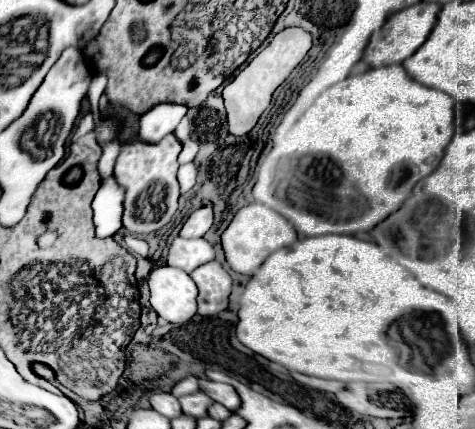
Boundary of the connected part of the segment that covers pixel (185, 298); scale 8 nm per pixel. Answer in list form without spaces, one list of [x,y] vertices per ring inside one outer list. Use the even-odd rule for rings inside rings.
[[[156,265],[148,275],[150,303],[170,323],[188,323],[198,311],[198,287],[194,279],[176,267]]]

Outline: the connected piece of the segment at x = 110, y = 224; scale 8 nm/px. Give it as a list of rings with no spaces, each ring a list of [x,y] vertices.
[[[108,177],[102,181],[102,187],[92,201],[92,209],[98,237],[112,237],[122,229],[124,187],[116,183],[116,177]]]

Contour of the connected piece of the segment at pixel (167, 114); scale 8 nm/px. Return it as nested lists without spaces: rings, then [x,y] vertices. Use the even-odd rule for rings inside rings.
[[[160,103],[152,107],[140,117],[138,137],[146,143],[156,143],[164,139],[164,135],[174,133],[176,125],[186,115],[186,111],[188,109],[184,105],[174,105],[174,103]]]

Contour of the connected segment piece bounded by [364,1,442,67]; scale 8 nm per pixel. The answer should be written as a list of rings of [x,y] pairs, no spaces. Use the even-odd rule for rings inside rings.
[[[416,3],[412,7],[406,7],[398,13],[394,13],[384,27],[380,29],[380,33],[372,39],[372,43],[366,47],[364,53],[364,61],[370,63],[370,67],[382,67],[382,65],[394,65],[394,63],[402,63],[404,59],[408,59],[408,55],[414,55],[416,49],[420,47],[420,43],[424,43],[424,39],[428,39],[428,35],[432,33],[432,27],[436,25],[436,15],[440,13],[440,3]]]

